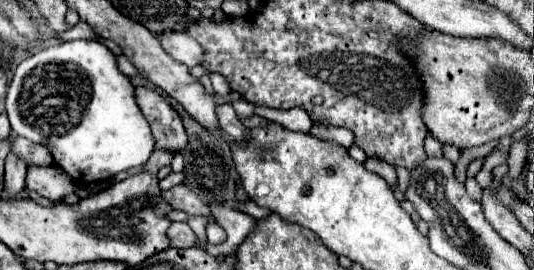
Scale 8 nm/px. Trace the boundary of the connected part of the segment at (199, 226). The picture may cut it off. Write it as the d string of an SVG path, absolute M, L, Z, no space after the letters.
M190 216L188 218L188 224L190 224L190 228L196 232L196 236L198 236L198 240L200 242L204 242L206 240L206 226L208 226L208 218L206 216Z

